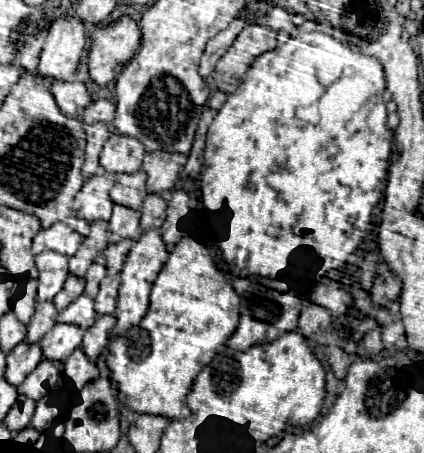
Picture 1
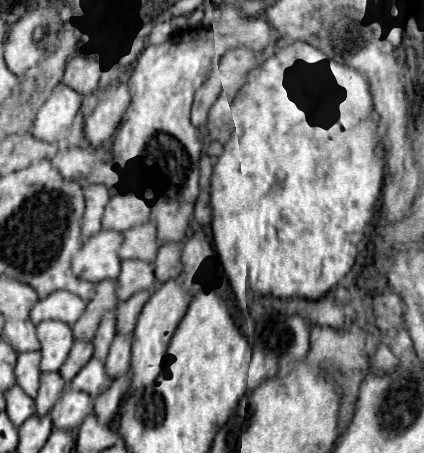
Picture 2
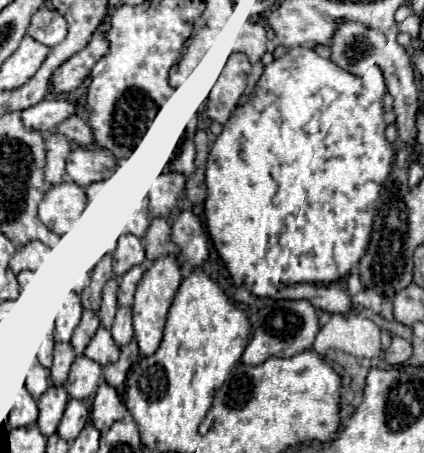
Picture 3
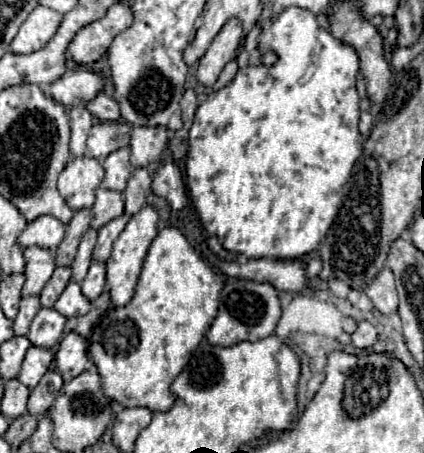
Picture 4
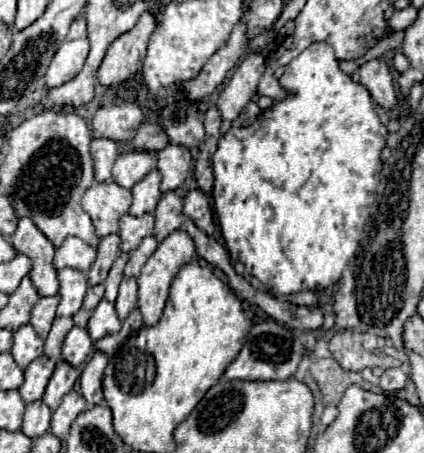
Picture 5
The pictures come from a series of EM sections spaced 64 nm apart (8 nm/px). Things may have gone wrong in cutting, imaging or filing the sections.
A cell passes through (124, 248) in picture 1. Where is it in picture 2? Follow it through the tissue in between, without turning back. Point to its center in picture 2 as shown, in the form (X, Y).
(128, 311)

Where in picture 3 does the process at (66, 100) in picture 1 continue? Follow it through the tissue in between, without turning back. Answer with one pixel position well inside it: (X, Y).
(47, 115)

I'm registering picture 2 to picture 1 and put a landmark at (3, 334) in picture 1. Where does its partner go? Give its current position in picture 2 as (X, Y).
(12, 410)

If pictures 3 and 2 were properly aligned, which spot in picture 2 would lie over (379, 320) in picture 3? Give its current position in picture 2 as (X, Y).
(364, 333)

